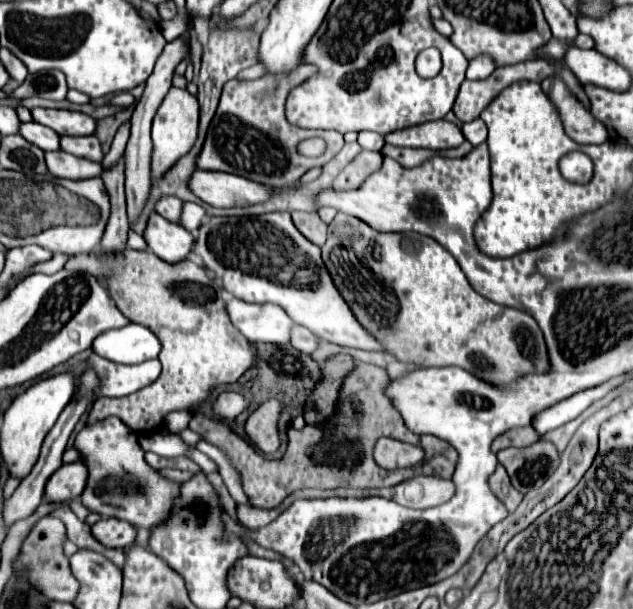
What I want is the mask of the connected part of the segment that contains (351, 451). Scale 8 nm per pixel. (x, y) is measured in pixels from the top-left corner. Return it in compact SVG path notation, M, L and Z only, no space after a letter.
M358 362L354 370L344 378L336 410L330 418L320 424L306 424L302 430L296 430L292 424L288 426L288 448L280 460L266 460L256 450L238 438L228 426L218 420L210 420L206 416L194 414L190 420L190 430L198 432L202 440L220 448L230 464L242 476L242 490L248 496L252 506L260 508L274 508L278 506L290 492L298 488L388 488L396 486L412 476L416 476L414 468L404 470L384 470L374 462L372 450L380 436L398 438L402 442L410 442L420 446L426 456L420 462L422 474L434 474L442 478L452 478L452 472L458 462L458 452L444 440L428 434L414 434L404 426L402 416L396 412L394 404L384 396L384 388L388 386L390 378L384 368L374 364Z

